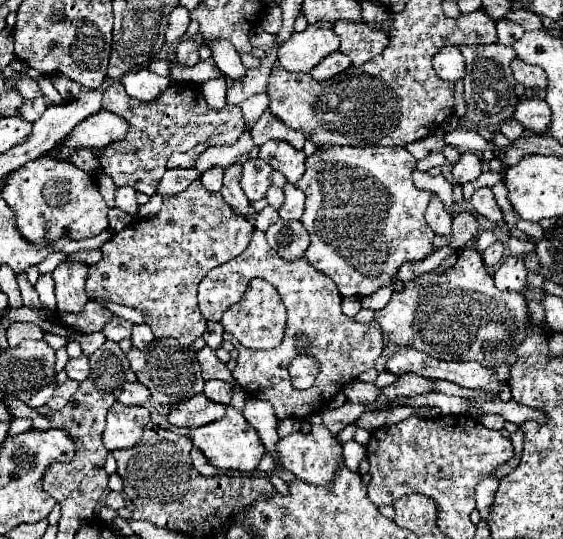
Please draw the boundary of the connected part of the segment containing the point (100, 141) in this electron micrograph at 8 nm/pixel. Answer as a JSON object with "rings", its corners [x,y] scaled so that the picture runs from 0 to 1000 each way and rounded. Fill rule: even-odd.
{"rings":[[[174,204],[142,230],[135,230],[124,252],[110,263],[110,271],[89,278],[89,289],[110,301],[110,297],[124,297],[131,278],[185,275],[188,267],[224,252],[224,237],[227,230],[217,219],[202,215],[199,208]]]}

